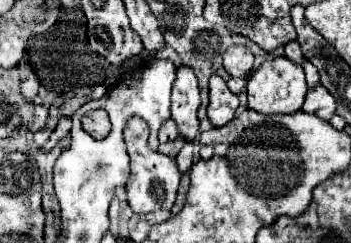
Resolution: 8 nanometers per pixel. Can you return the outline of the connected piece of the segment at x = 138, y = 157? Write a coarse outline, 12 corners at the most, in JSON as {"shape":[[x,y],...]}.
{"shape":[[141,117],[125,125],[133,213],[171,211],[179,179],[175,159],[147,147]]}

